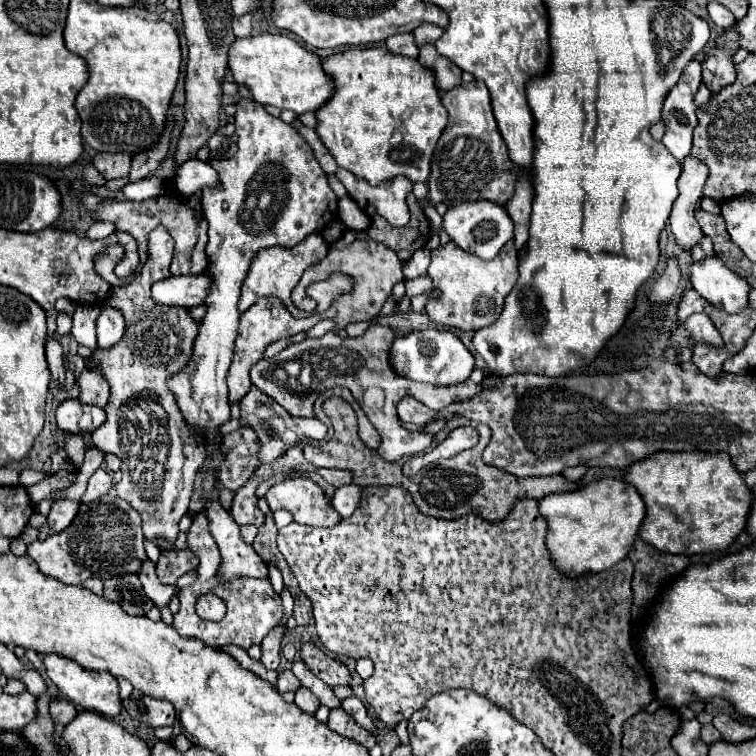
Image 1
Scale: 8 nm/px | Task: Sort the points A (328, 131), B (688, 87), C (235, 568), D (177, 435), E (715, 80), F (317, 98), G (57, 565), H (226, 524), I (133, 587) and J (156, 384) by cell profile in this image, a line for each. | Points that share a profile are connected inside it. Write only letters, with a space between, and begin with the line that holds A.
A
B
C H
D J
E
F
G
I

